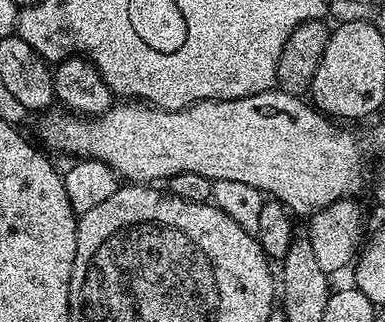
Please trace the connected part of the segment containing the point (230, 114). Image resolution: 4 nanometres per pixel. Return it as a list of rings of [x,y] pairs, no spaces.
[[[279,88],[264,90],[258,94],[243,96],[242,98],[195,102],[192,106],[187,107],[186,110],[158,110],[140,100],[121,100],[114,104],[110,110],[100,114],[98,118],[82,118],[79,114],[70,114],[68,112],[60,112],[61,114],[53,113],[45,112],[40,115],[41,138],[46,142],[44,145],[50,151],[62,150],[65,154],[74,154],[72,157],[77,160],[94,158],[103,164],[107,164],[118,176],[133,184],[153,184],[158,181],[156,178],[168,180],[171,176],[179,176],[179,172],[196,172],[199,176],[212,178],[214,183],[234,182],[235,184],[251,184],[251,188],[255,188],[270,199],[281,202],[289,211],[297,216],[299,214],[309,216],[318,210],[322,210],[325,206],[331,205],[332,202],[337,202],[340,198],[360,195],[360,190],[365,186],[364,144],[351,131],[344,130],[341,127],[344,125],[338,124],[332,117],[322,114],[320,110],[310,105],[304,97],[288,94]]]

